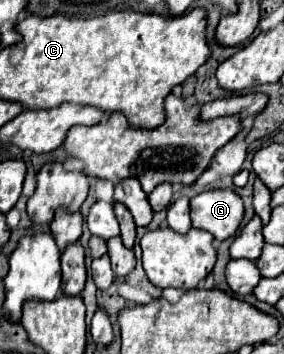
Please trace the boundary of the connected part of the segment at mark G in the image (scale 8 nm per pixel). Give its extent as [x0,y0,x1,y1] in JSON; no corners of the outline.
[191,188,243,240]

